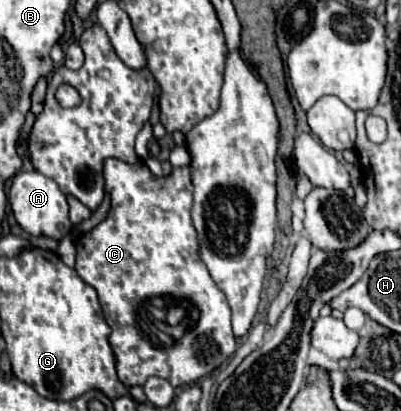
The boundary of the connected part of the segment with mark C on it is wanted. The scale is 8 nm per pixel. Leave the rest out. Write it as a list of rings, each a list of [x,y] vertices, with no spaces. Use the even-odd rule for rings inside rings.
[[[110,158],[104,164],[104,178],[106,190],[112,196],[112,208],[104,222],[80,236],[78,242],[82,246],[76,246],[76,272],[86,284],[96,290],[102,304],[104,318],[112,330],[108,342],[116,358],[118,378],[126,388],[144,386],[144,382],[152,376],[166,378],[172,386],[196,382],[232,356],[232,352],[236,350],[236,338],[230,326],[230,306],[226,302],[226,296],[214,284],[208,268],[198,254],[200,246],[190,216],[194,202],[190,168],[174,168],[170,176],[156,178],[144,162],[126,164],[122,160]],[[154,296],[174,298],[172,306],[180,306],[176,304],[176,300],[184,300],[184,318],[178,320],[178,324],[154,318],[154,314],[150,312],[150,300]]]

